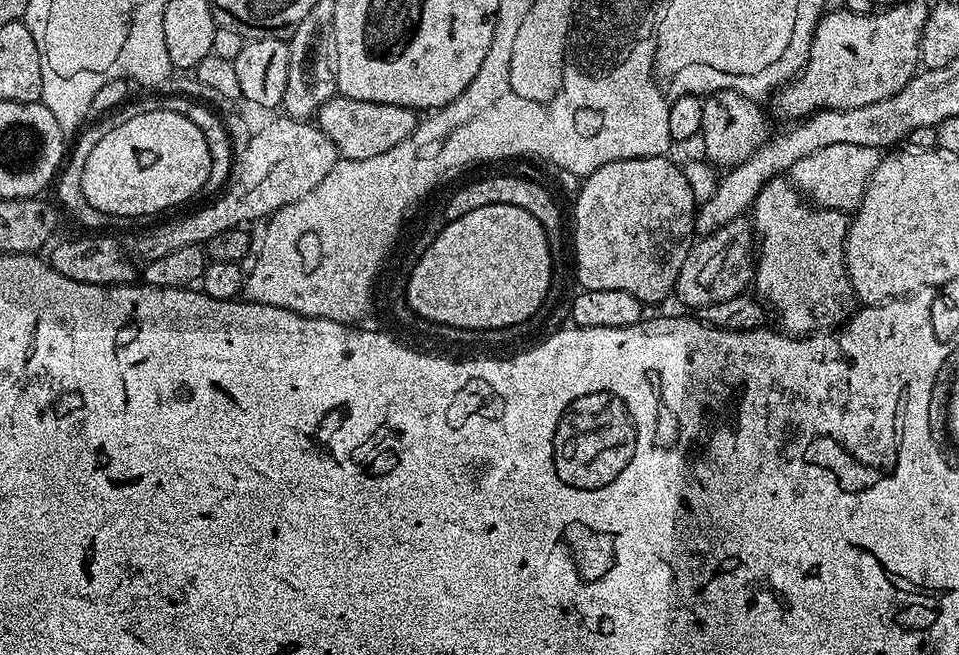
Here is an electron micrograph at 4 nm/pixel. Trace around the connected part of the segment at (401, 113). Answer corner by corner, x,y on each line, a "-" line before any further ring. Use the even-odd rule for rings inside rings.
333,94
324,105
319,105
314,120
324,137
336,147
337,153
343,159
365,160
378,154
386,154
386,150
394,150
394,146
398,146
402,138
415,130
418,116
410,108

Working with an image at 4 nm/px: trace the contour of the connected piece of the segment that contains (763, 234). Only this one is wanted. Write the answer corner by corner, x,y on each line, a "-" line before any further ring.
783,177
767,182
750,212
758,237
754,288
780,311
779,327
789,334
831,330
858,308
858,297
844,262
849,219
841,209
817,208
808,203

